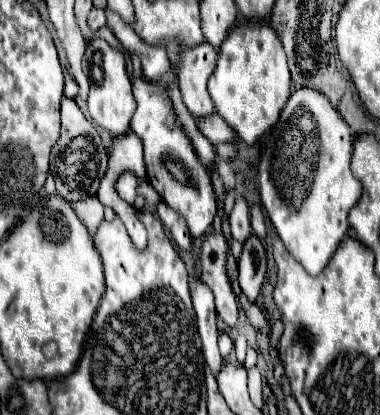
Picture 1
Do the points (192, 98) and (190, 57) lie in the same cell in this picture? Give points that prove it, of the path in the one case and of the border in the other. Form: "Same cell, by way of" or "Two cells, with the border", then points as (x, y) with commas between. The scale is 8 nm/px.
Same cell, by way of (189, 86)

